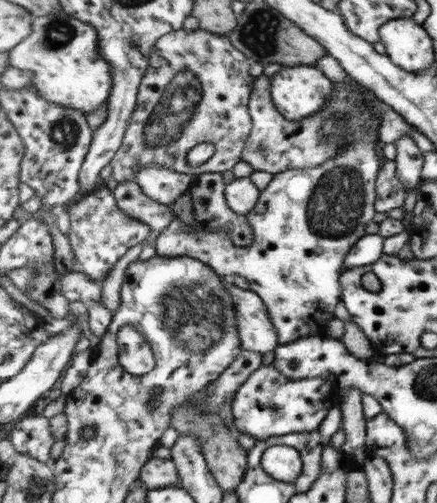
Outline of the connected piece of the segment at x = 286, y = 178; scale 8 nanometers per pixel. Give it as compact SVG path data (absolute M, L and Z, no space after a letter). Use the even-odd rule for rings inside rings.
M371 128L371 130L367 130L367 132L365 132L365 134L361 134L361 136L352 137L351 144L347 146L347 148L340 150L340 153L335 154L335 156L330 153L326 163L320 165L320 167L316 167L314 169L293 169L273 175L273 178L267 187L261 191L261 195L256 206L254 206L254 208L247 214L247 220L255 232L255 241L252 246L240 247L234 245L230 238L230 230L224 227L218 228L217 231L208 231L206 228L200 229L198 232L189 231L187 226L180 220L180 217L176 217L174 215L173 221L156 239L157 254L169 257L191 256L204 261L207 265L211 265L211 267L219 274L226 276L238 274L244 277L249 283L250 290L256 292L266 305L271 319L279 332L280 345L285 345L298 339L322 335L326 324L328 324L330 320L334 320L334 318L336 318L336 308L338 308L338 304L340 304L342 296L342 286L339 280L343 271L346 269L345 263L347 262L347 256L351 252L352 247L354 247L355 244L363 238L363 236L367 235L367 226L372 222L372 218L374 218L374 214L377 212L375 209L375 202L377 199L376 179L378 178L380 170L382 170L382 158L378 156L380 142L381 139L379 131Z

